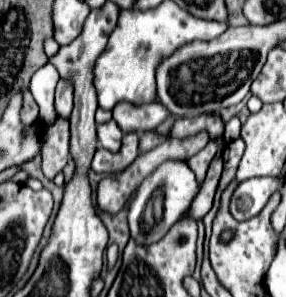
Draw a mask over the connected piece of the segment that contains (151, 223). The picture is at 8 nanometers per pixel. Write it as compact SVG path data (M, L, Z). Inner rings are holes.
M165 160L165 164L157 166L153 174L143 178L143 182L137 188L137 194L129 208L129 228L131 236L143 244L149 246L163 238L167 230L181 218L181 214L191 206L193 198L199 194L201 184L195 180L193 170L189 168L187 160Z

